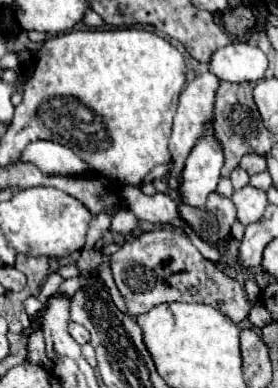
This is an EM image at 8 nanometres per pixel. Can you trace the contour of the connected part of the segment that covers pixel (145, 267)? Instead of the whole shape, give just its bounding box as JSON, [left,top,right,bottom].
[111,229,251,325]

